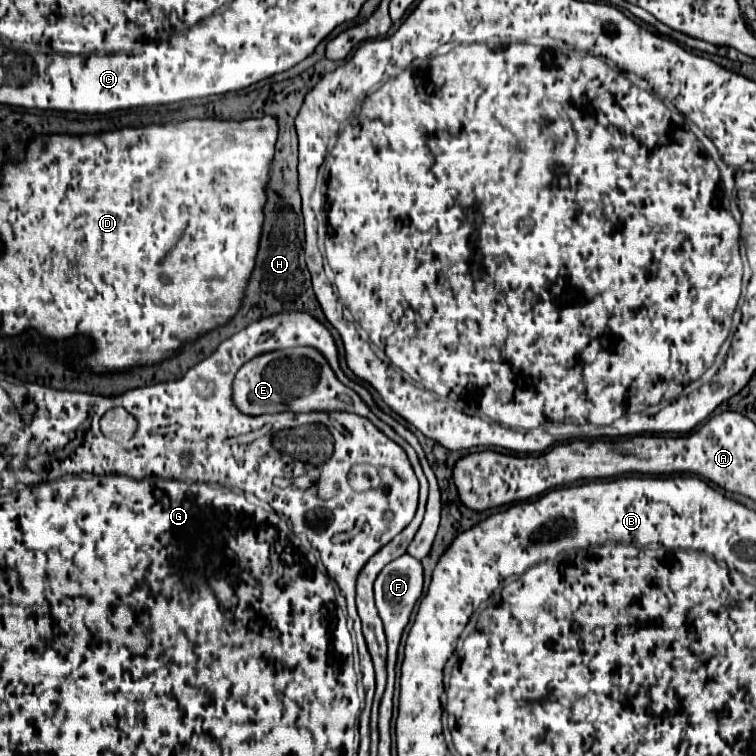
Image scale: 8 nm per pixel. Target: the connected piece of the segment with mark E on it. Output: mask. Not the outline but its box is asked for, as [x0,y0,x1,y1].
[233,347,371,419]

